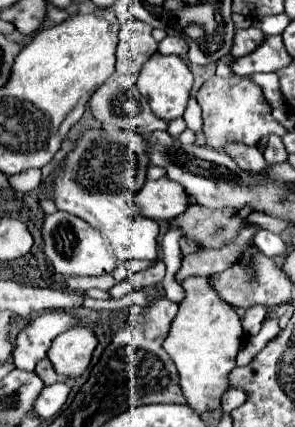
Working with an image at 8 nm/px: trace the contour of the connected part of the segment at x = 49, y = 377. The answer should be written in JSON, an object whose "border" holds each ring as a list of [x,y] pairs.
{"border":[[[44,358],[44,360],[38,364],[36,374],[42,378],[44,386],[50,386],[50,384],[56,384],[56,382],[64,382],[64,384],[68,384],[68,382],[70,382],[70,378],[68,378],[68,376],[58,374],[58,372],[54,370],[54,366],[50,364],[50,360],[48,360],[48,358]]]}

